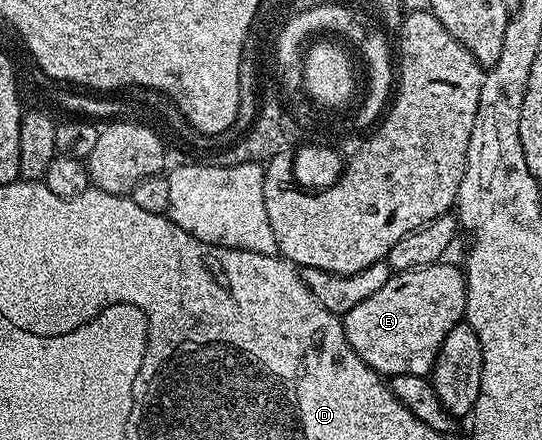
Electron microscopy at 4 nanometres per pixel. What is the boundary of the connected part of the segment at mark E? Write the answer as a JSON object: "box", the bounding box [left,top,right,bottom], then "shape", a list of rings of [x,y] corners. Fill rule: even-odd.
{"box":[342,261,467,377],"shape":[[[440,261],[430,264],[428,267],[409,269],[392,274],[389,281],[385,281],[385,285],[381,285],[381,289],[377,289],[377,293],[365,297],[365,301],[361,301],[361,305],[353,305],[353,309],[349,309],[347,314],[342,316],[343,332],[349,341],[349,345],[357,353],[357,357],[361,357],[361,361],[365,361],[365,365],[369,365],[374,371],[378,371],[380,376],[390,377],[393,375],[425,375],[430,376],[431,370],[435,367],[435,362],[439,356],[439,350],[443,347],[445,337],[449,337],[449,329],[453,329],[457,324],[464,322],[467,313],[467,276],[462,266],[454,267],[448,261]]]}

